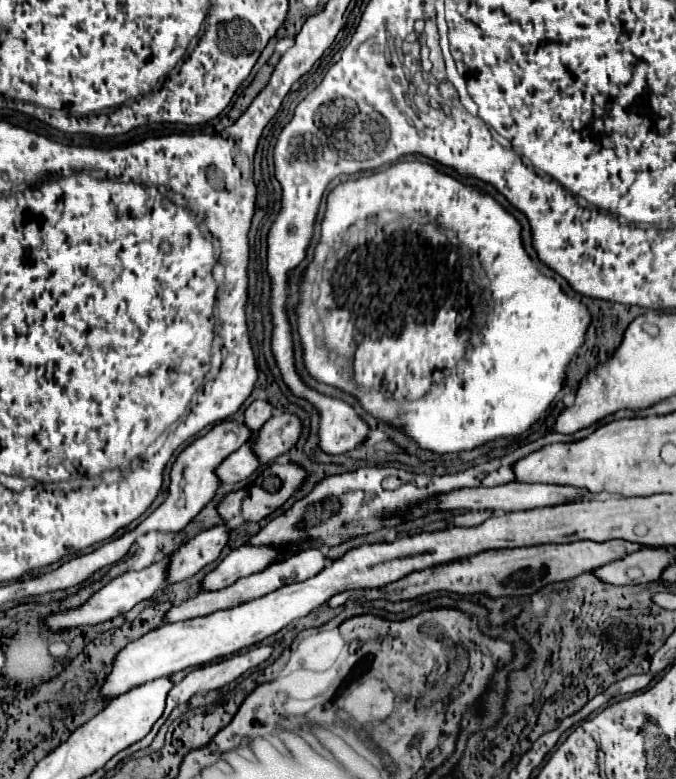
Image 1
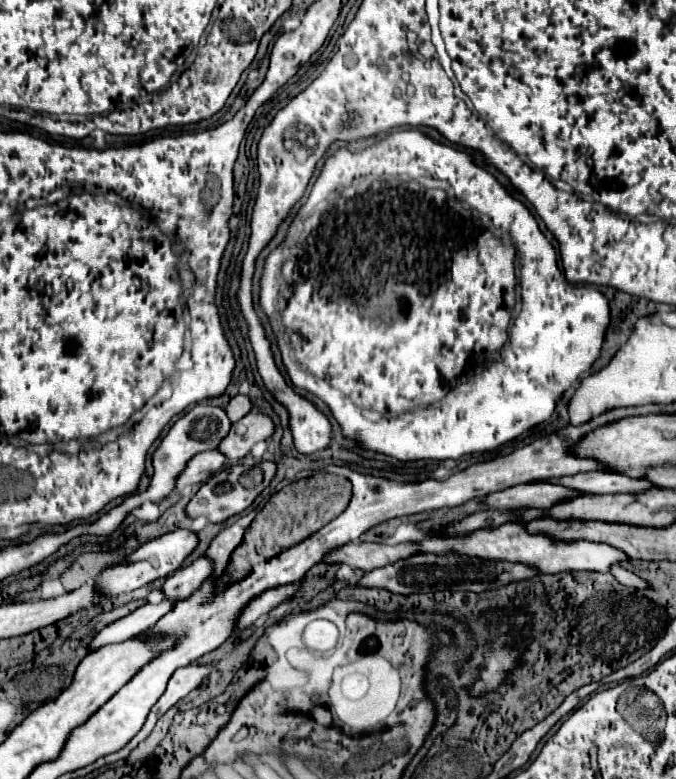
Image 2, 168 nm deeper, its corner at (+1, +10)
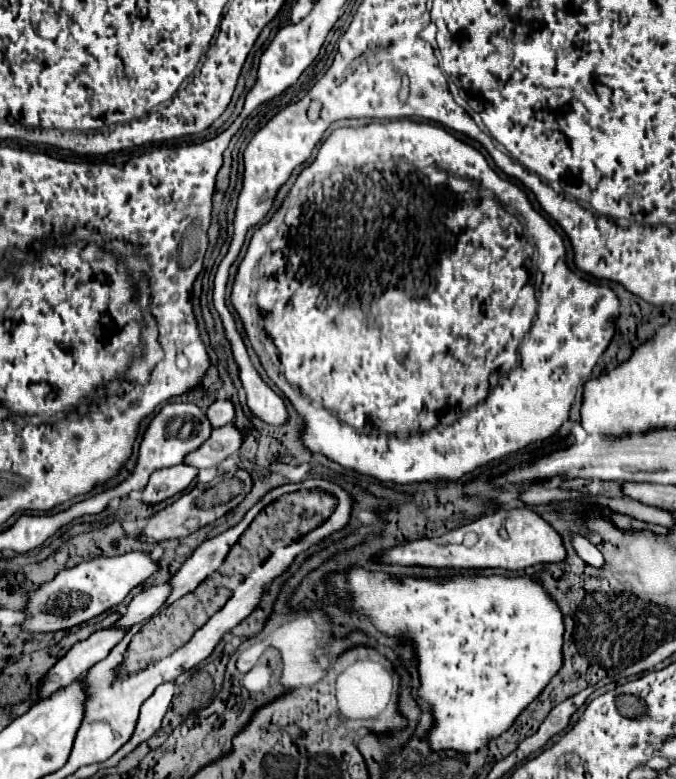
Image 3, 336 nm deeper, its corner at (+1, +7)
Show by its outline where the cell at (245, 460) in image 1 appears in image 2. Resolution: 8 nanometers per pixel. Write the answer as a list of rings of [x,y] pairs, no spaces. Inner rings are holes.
[[[217,449],[197,453],[197,457],[193,457],[189,461],[187,469],[181,473],[181,477],[177,481],[177,489],[181,491],[185,485],[205,483],[213,473],[219,473],[221,469],[225,469],[225,465],[227,465],[227,457],[221,455],[221,451],[217,451]]]

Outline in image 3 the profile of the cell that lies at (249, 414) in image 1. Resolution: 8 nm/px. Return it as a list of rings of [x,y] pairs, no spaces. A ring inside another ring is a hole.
[[[217,400],[217,402],[213,402],[207,408],[205,414],[209,416],[213,428],[221,428],[221,426],[233,422],[233,418],[235,418],[235,410],[233,410],[233,404],[229,400]]]

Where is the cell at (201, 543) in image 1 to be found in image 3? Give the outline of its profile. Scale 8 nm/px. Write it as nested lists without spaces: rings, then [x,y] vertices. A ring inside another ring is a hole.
[[[129,552],[115,558],[93,558],[73,568],[61,570],[51,582],[43,582],[37,590],[27,594],[27,606],[23,608],[25,620],[23,632],[57,632],[79,626],[111,606],[119,604],[137,584],[157,572],[159,564],[149,558],[147,552]]]

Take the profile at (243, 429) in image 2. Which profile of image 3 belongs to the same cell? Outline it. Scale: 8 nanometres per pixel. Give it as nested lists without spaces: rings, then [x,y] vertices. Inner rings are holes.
[[[233,424],[221,426],[211,432],[209,440],[205,444],[201,444],[201,448],[197,448],[197,452],[189,452],[189,456],[185,456],[185,460],[183,460],[183,464],[197,466],[197,468],[215,466],[239,450],[241,438],[243,438],[241,432]]]

